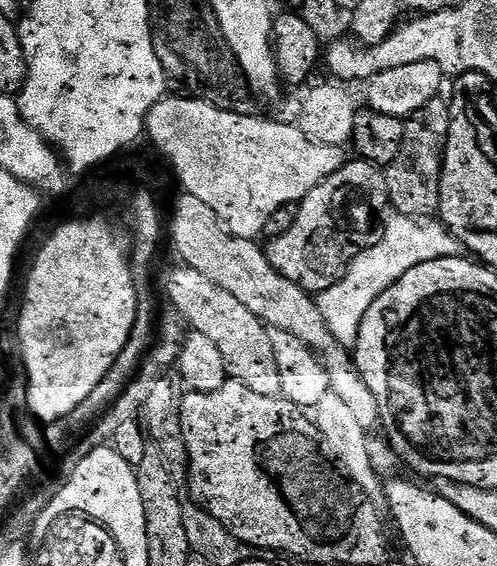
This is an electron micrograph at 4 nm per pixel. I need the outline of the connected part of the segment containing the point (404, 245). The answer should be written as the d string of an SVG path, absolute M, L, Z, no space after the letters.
M392 210L383 217L382 231L371 248L364 249L348 266L348 271L334 286L319 293L318 304L324 316L324 327L328 335L340 344L348 346L360 332L360 320L366 310L387 290L406 270L414 270L422 262L436 260L439 256L459 256L462 245L453 233L436 218L403 216Z

